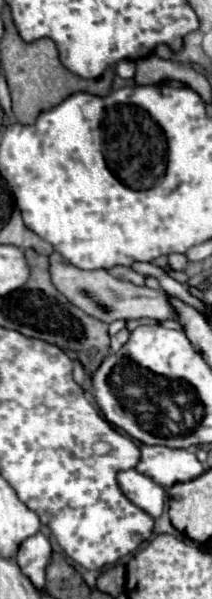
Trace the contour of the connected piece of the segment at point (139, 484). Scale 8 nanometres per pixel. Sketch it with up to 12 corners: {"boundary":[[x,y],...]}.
{"boundary":[[135,469],[117,481],[131,503],[161,517],[165,489]]}

